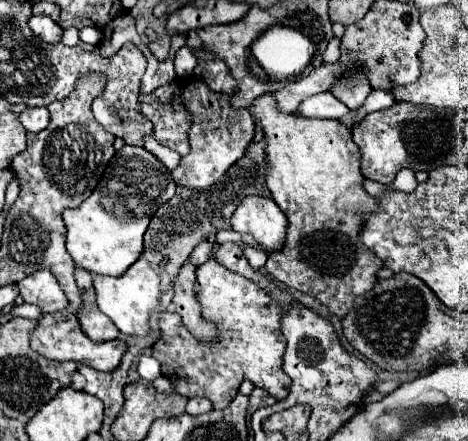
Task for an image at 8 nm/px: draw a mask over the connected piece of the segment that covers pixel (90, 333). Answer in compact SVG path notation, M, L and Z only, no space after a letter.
M76 268L74 276L76 276L76 284L82 292L82 300L84 300L84 308L76 314L80 324L82 324L84 334L92 342L108 342L108 340L120 338L118 328L112 324L112 320L104 312L100 312L100 308L96 304L96 292L94 292L94 286L92 286L90 272Z

